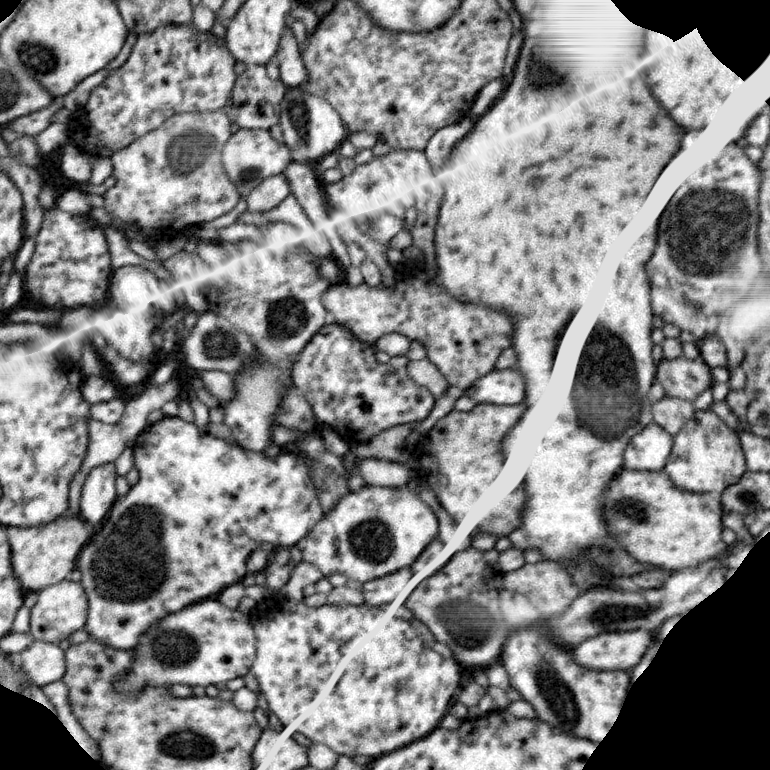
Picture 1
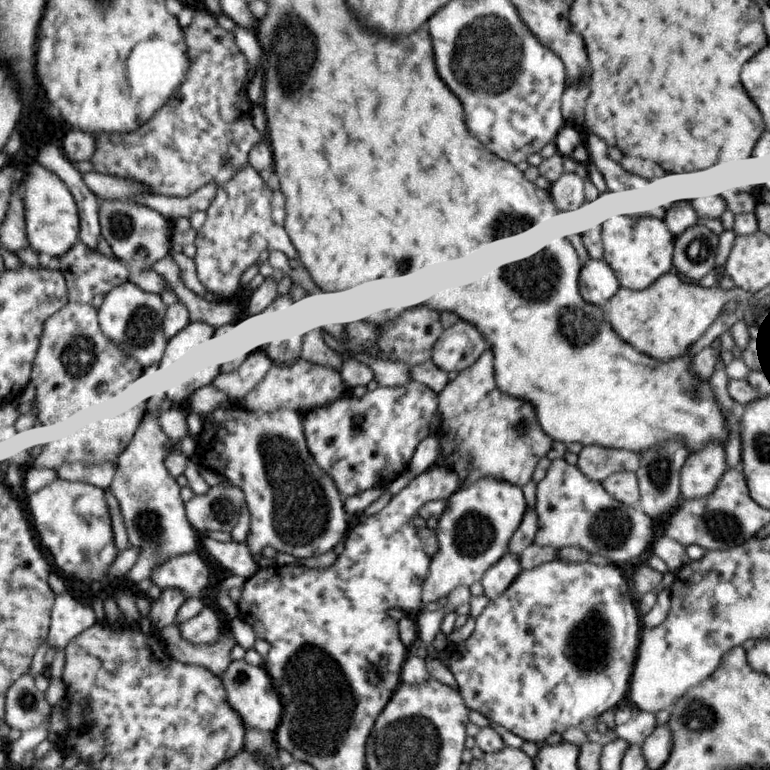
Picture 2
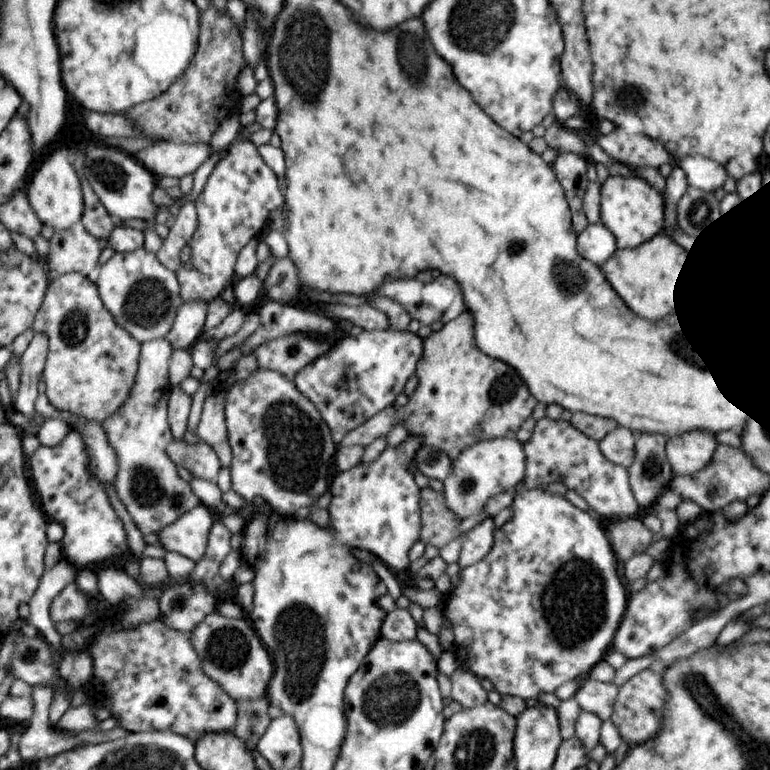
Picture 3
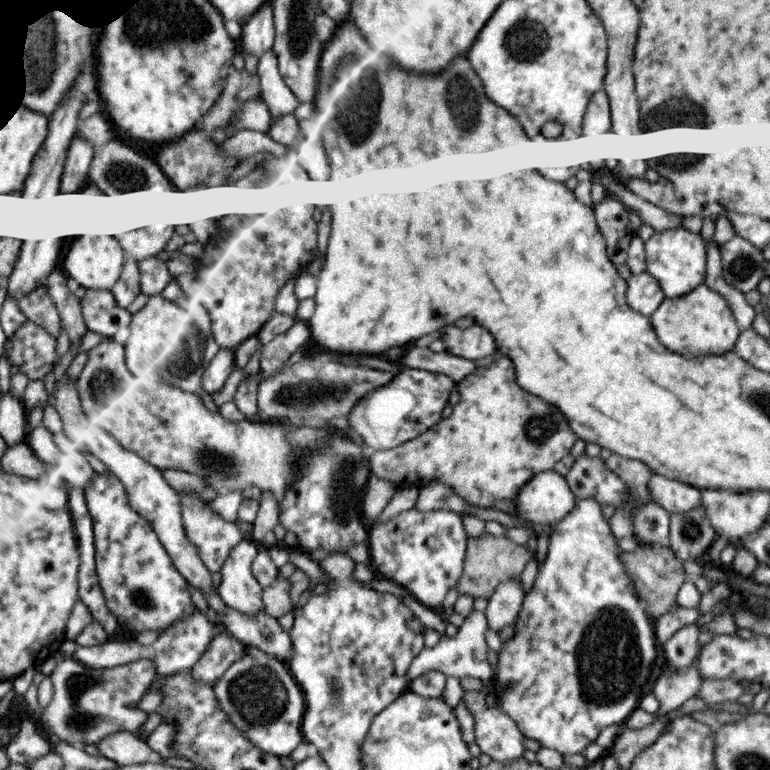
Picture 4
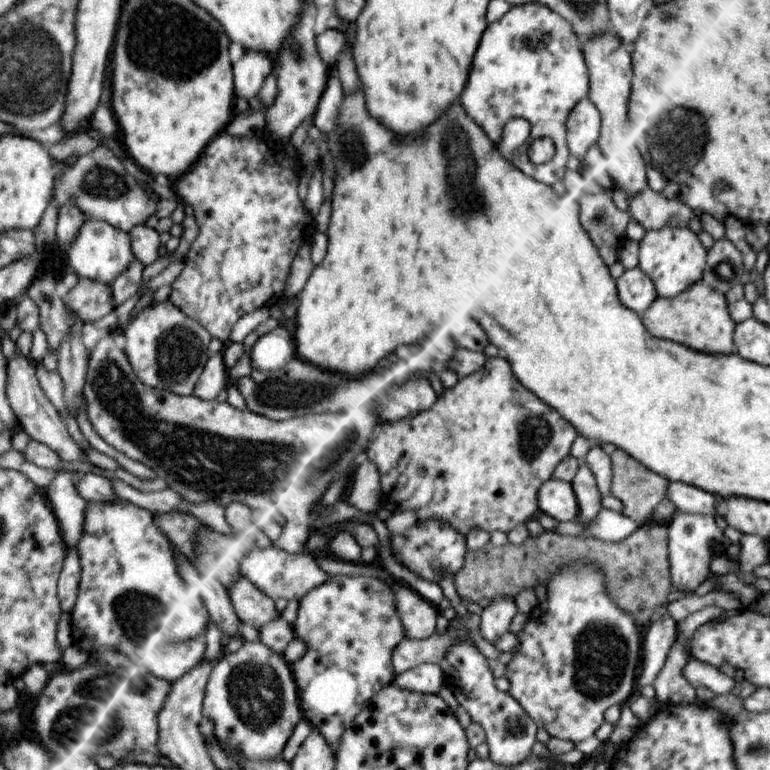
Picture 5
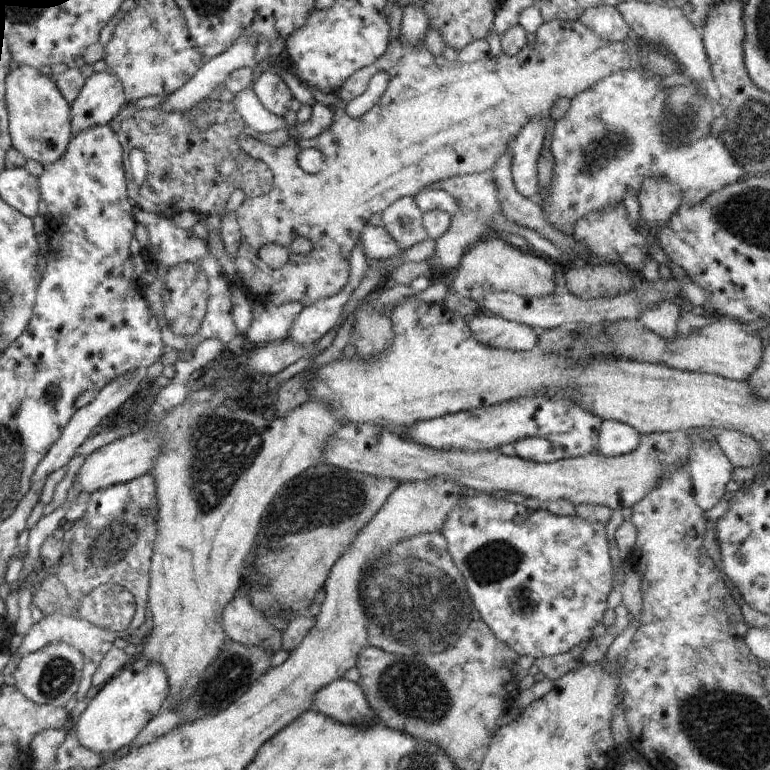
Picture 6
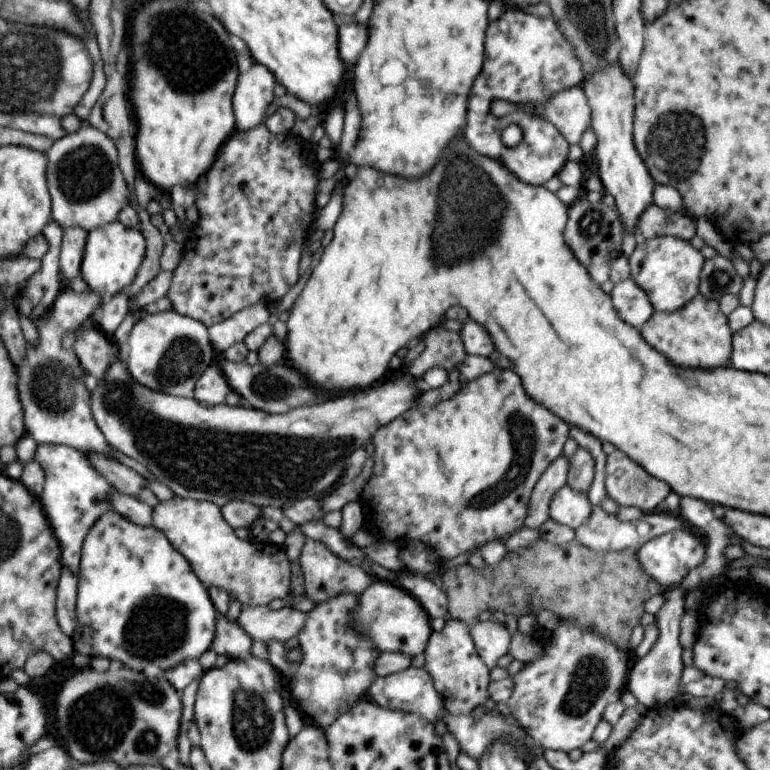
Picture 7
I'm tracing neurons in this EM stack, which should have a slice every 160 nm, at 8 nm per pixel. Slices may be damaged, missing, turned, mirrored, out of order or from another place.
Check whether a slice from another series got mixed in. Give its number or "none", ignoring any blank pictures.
6

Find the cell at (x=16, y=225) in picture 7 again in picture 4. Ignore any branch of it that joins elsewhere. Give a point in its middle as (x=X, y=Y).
(x=1, y=159)

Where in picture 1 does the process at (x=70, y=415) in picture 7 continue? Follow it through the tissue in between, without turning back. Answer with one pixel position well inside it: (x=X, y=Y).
(x=257, y=103)

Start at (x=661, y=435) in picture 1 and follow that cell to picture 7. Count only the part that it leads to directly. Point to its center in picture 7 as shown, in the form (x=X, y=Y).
(x=632, y=302)

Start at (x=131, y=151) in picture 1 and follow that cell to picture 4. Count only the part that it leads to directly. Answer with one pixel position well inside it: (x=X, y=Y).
(x=173, y=429)

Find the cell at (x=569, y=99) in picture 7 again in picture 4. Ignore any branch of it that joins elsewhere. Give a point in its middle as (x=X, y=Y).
(x=596, y=120)

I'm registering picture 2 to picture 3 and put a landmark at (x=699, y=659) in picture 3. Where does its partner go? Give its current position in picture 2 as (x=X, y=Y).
(x=712, y=701)

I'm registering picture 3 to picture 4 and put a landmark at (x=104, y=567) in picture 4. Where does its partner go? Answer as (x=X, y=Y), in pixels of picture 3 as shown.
(x=68, y=541)

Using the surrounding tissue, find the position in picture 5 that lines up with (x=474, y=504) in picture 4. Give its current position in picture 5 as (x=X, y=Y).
(x=473, y=503)

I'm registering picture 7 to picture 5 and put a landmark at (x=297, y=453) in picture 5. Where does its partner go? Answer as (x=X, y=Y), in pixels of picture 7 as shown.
(x=299, y=447)

